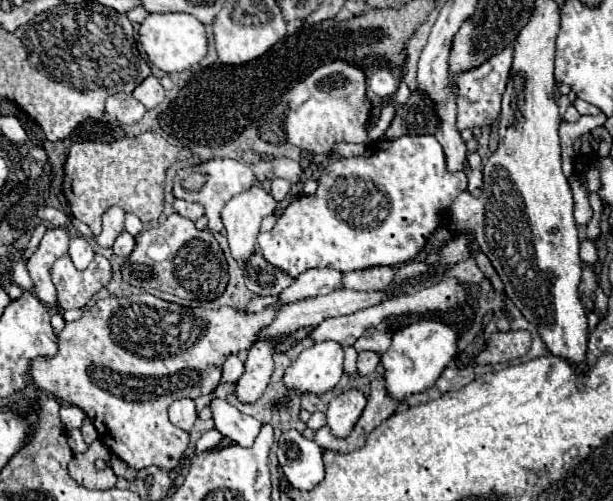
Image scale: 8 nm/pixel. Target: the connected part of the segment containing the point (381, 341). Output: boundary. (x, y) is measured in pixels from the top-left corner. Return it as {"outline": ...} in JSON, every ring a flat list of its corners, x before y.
{"outline":[[374,332,372,336,368,336,368,338,360,338,360,340,356,340,356,344,354,344,354,348,356,348,356,352,364,352,364,350,374,350,374,352,386,352,388,350,388,346,390,346,390,342,392,342,392,336,388,334,388,332]]}

